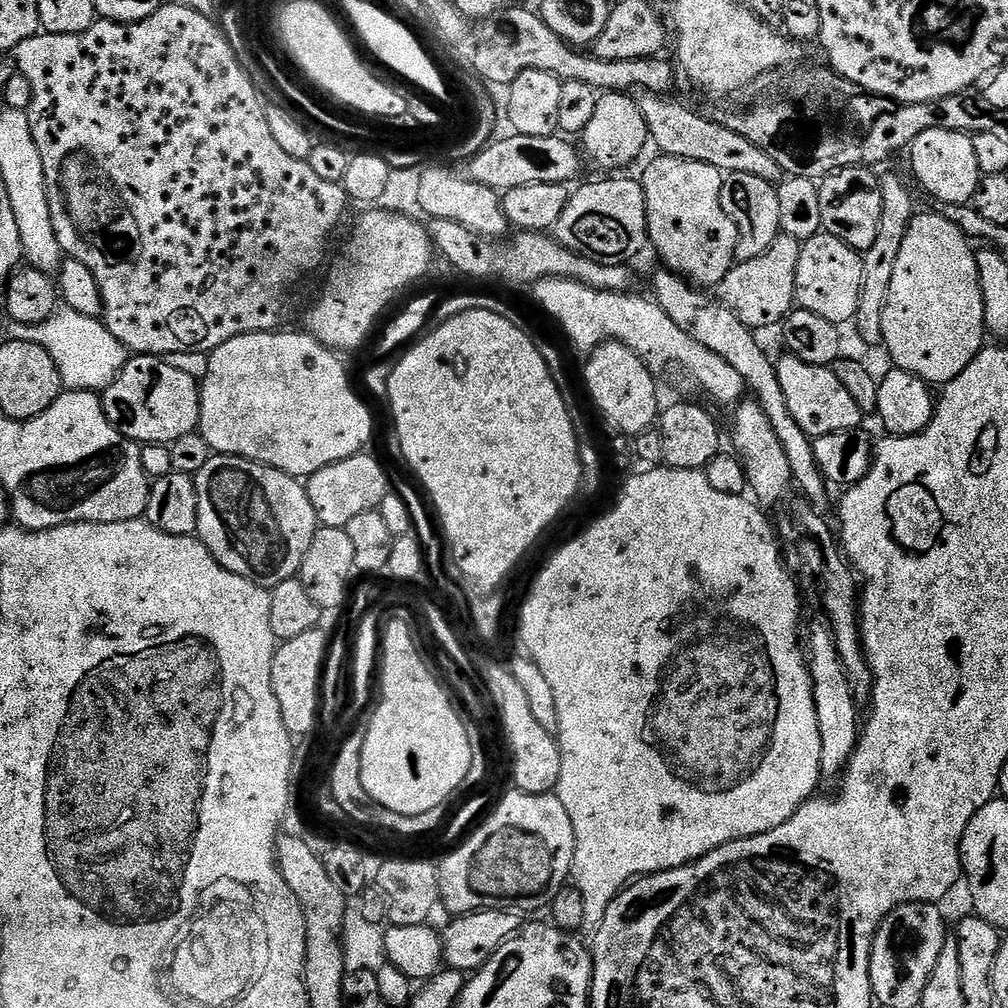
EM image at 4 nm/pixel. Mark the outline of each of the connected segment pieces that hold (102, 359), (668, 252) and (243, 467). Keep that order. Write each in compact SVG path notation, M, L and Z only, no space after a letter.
M61 307L46 322L31 326L16 326L10 332L11 339L34 342L54 358L58 374L65 389L78 392L96 392L103 390L114 382L117 374L126 367L130 353L114 334L104 325L103 319L83 316L68 307Z
M663 154L644 168L648 244L660 255L665 269L697 286L718 286L737 263L738 226L722 210L724 176L706 162L674 158Z
M213 454L210 462L202 466L195 474L196 493L198 494L198 526L196 527L198 538L210 550L210 554L226 570L238 574L255 584L271 590L278 586L278 582L286 582L293 579L299 573L302 566L302 558L306 558L306 550L310 550L310 542L314 542L314 534L318 527L318 521L314 514L314 506L310 506L308 489L297 477L286 474L277 468L267 468L265 464L256 464L252 460L244 460L241 456L221 456Z

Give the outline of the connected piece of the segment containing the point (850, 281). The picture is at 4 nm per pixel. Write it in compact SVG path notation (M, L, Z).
M821 231L814 238L803 241L796 275L796 304L818 318L837 326L855 321L862 294L862 256L846 242Z

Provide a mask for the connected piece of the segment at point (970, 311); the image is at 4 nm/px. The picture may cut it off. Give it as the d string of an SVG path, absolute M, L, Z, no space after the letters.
M939 211L924 212L913 215L910 226L906 230L906 238L902 238L902 251L898 253L898 263L894 266L894 275L890 277L890 294L886 294L886 306L882 310L882 334L884 335L883 347L888 348L892 355L891 363L897 368L906 370L918 378L922 378L930 386L943 386L950 383L970 362L978 355L986 344L986 329L984 327L984 311L982 310L982 286L978 282L978 262L974 251L973 241L954 222L941 216Z

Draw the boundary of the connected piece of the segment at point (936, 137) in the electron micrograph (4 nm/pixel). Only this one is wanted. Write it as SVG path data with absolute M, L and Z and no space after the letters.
M937 128L926 130L926 134L918 134L918 138L914 138L910 146L911 152L912 172L916 175L917 182L936 199L936 202L971 205L982 173L969 133Z

